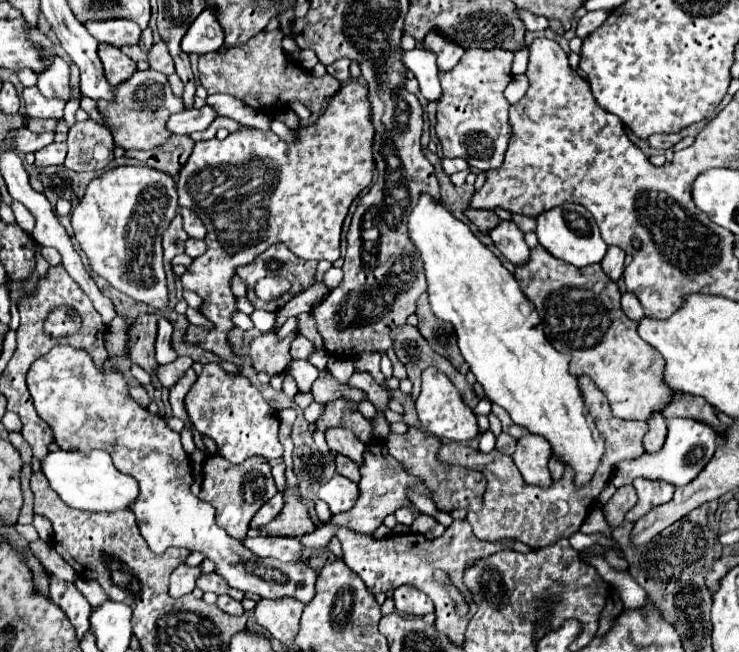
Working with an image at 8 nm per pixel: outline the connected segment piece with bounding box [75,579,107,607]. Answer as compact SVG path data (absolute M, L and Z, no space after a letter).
M77 579L75 585L93 607L97 607L97 603L103 603L107 599L105 591L101 591L101 587L97 583L93 583L91 579Z

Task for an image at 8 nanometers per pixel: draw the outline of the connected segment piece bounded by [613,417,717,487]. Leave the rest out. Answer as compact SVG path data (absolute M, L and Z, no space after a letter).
M683 417L667 419L667 427L669 427L667 439L657 453L645 453L637 459L627 459L617 465L615 475L613 475L615 487L633 483L633 479L639 479L639 477L641 479L661 479L675 487L685 487L705 469L705 465L709 463L709 459L713 457L717 449L717 437L713 435L713 429L693 419L683 419Z

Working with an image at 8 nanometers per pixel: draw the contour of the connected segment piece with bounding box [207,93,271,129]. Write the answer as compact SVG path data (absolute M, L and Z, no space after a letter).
M229 93L209 95L207 103L217 111L217 117L229 117L241 125L255 127L255 129L269 129L269 123L271 123L269 115L251 109L249 105L245 105L243 101L239 101Z

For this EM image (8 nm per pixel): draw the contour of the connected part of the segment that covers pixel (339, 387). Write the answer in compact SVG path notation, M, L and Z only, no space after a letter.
M321 371L319 373L317 381L313 383L311 393L313 393L313 397L315 397L317 403L329 403L329 401L347 398L360 404L363 400L367 399L363 391L353 387L351 389L348 385L335 381L329 371Z

